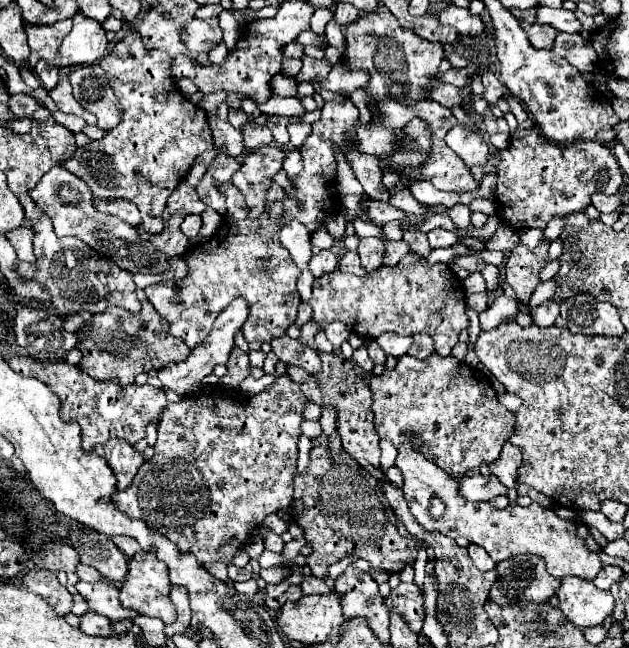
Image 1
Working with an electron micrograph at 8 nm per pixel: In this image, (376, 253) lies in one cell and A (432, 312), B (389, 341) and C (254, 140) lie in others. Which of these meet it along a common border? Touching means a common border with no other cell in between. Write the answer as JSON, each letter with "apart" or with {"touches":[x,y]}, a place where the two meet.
{"A":{"touches":[373,271]},"B":"apart","C":"apart"}

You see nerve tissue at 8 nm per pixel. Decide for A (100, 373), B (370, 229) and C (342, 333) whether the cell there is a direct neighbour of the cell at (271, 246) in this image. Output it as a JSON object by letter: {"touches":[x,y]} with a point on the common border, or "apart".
{"A":{"touches":[168,324]},"B":"apart","C":"apart"}

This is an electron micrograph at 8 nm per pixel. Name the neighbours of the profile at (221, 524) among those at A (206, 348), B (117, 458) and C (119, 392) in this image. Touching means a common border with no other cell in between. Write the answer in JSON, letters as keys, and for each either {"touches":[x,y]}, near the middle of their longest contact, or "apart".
{"A":{"touches":[194,395]},"B":{"touches":[133,478]},"C":{"touches":[162,412]}}

